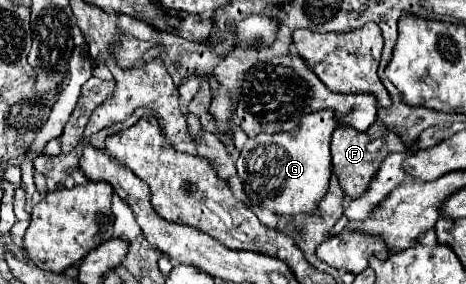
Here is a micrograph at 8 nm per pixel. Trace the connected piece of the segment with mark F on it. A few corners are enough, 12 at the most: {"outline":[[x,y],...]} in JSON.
{"outline":[[379,122],[379,136],[337,126],[333,172],[351,198],[367,192],[385,154],[403,140]]}

